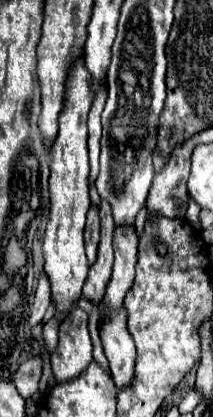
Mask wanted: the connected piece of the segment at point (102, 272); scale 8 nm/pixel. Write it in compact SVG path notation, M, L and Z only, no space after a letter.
M106 201L100 203L100 223L102 223L102 241L98 247L98 259L90 267L90 273L84 283L84 297L92 305L98 305L102 301L104 289L112 275L112 263L114 263L114 253L112 253L114 223L112 223L112 215L110 215L110 205Z

